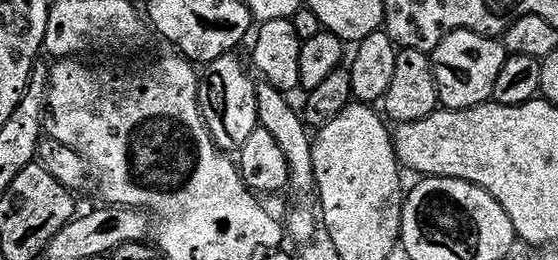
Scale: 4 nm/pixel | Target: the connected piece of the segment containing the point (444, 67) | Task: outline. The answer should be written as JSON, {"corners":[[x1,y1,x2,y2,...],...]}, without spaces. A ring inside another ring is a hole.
{"corners":[[457,30,434,49,432,69,439,103,448,110,474,110,494,97,494,85,507,60,505,45,473,30]]}

